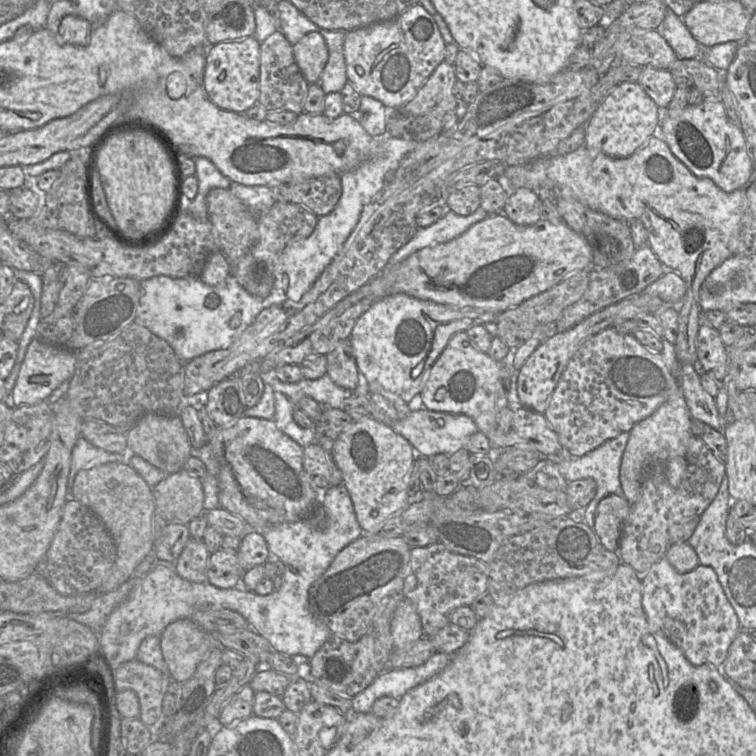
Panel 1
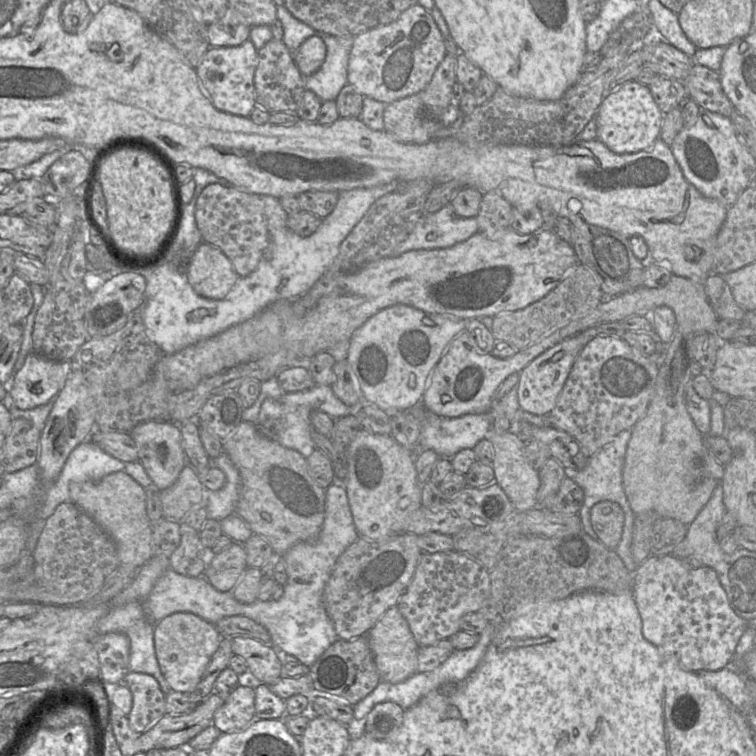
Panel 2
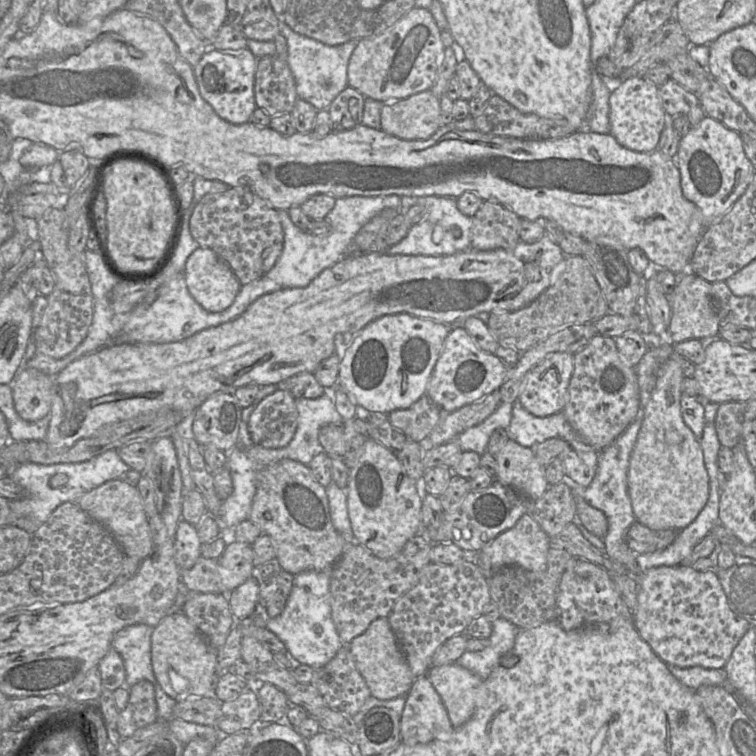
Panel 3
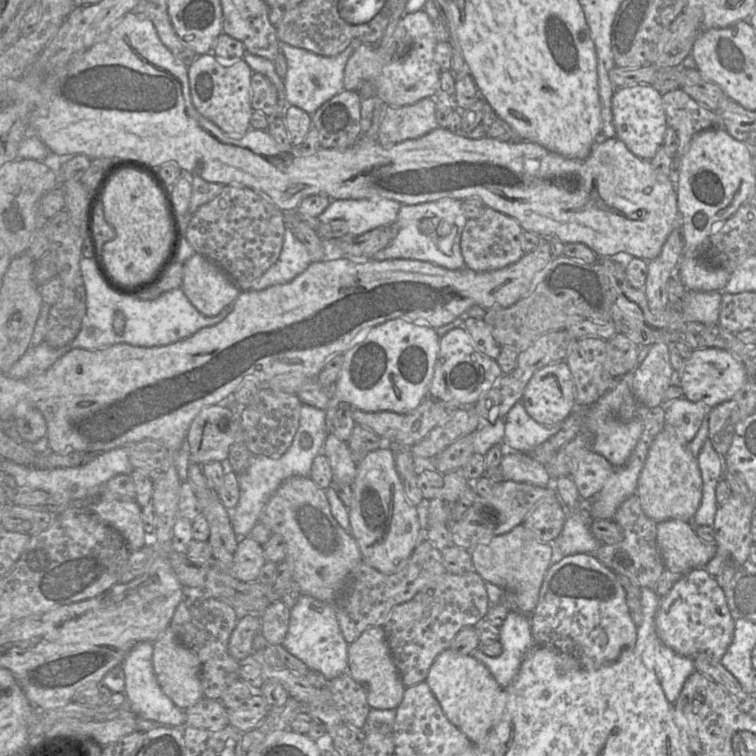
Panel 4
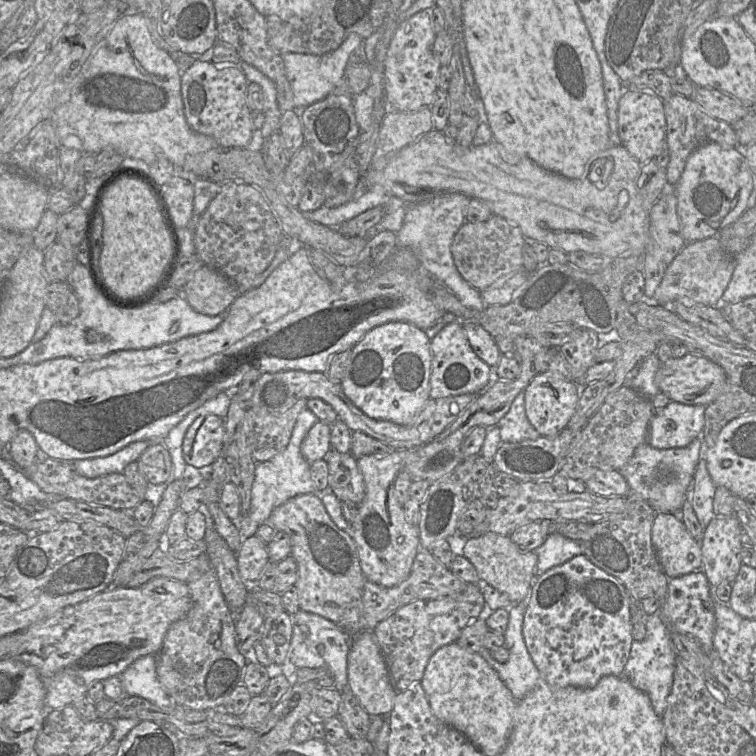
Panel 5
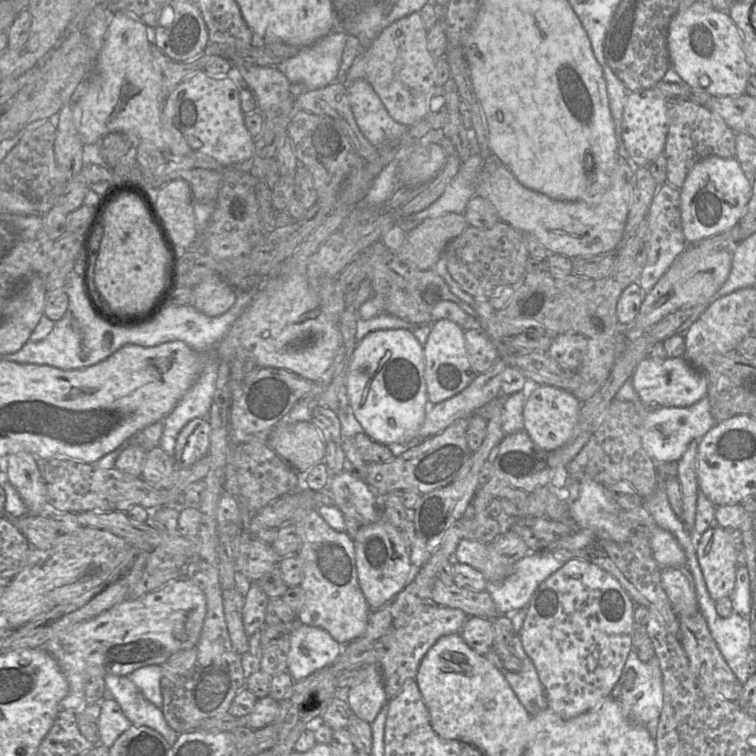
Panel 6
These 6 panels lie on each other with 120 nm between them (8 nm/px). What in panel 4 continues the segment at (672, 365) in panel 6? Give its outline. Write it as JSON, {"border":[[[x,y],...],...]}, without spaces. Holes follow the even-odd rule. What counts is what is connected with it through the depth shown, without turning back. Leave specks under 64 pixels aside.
{"border":[[[700,348],[693,350],[677,373],[683,397],[692,402],[703,402],[713,408],[730,400],[745,384],[746,372],[742,362],[732,353],[719,348]]]}

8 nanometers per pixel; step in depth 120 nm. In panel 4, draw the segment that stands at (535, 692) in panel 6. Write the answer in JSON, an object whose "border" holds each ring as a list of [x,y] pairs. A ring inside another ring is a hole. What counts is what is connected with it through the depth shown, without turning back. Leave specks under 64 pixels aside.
{"border":[[[520,611],[508,613],[499,627],[498,641],[502,646],[499,656],[490,657],[480,649],[476,649],[470,654],[488,668],[503,689],[515,679],[524,658],[534,648],[530,615]]]}

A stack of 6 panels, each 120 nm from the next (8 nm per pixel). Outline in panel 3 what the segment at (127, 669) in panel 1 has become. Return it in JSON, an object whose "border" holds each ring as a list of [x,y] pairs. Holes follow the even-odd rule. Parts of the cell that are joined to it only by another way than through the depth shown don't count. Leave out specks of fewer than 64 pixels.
{"border":[[[142,680],[129,690],[128,703],[119,712],[117,733],[121,739],[158,720],[155,690],[151,682]]]}

